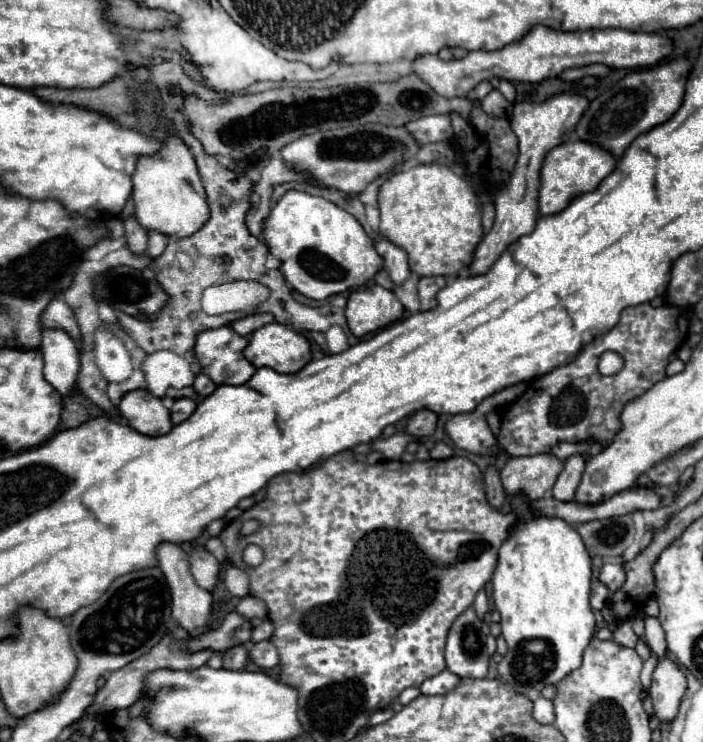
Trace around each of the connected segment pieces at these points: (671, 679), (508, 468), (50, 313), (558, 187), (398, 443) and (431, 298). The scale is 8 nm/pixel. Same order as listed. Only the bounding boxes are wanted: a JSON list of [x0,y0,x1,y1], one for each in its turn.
[[650,656,686,724],[502,454,564,500],[40,298,80,342],[540,140,616,214],[370,432,414,460],[418,276,446,310]]

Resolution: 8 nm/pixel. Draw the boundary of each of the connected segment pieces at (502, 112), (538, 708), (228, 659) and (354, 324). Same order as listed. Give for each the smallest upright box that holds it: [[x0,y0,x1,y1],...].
[[482,90,510,116],[532,696,554,724],[224,648,248,670],[346,284,404,338]]

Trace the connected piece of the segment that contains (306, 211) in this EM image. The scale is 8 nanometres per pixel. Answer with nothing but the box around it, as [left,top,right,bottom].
[262,190,382,300]

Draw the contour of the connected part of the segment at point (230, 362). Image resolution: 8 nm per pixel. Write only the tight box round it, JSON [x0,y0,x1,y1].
[196,326,256,384]

